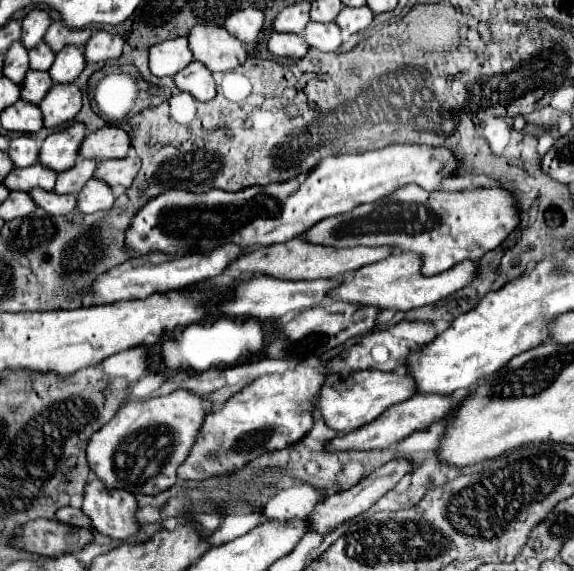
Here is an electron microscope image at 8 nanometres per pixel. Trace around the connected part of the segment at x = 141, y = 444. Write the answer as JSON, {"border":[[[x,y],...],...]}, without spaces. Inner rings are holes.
{"border":[[[182,389],[170,393],[168,397],[128,401],[120,407],[120,411],[116,413],[116,417],[112,417],[110,423],[106,423],[102,429],[98,429],[98,433],[90,437],[90,443],[86,449],[88,465],[108,489],[124,489],[130,493],[144,493],[144,495],[162,493],[176,483],[176,469],[180,461],[184,461],[184,457],[188,455],[188,449],[192,447],[192,441],[196,439],[196,433],[208,411],[210,409],[202,405],[202,399],[198,395],[192,395]]]}

